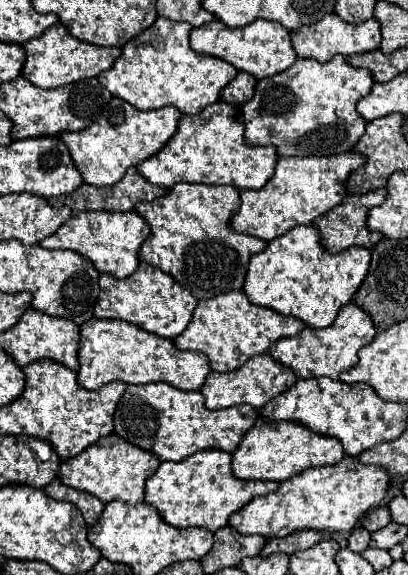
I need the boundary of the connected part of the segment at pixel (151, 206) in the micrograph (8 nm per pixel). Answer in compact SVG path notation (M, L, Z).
M176 184L166 196L160 196L152 202L138 202L134 212L138 212L142 218L146 216L150 226L150 236L144 240L138 258L170 274L198 300L240 290L246 278L250 256L262 252L266 242L254 236L236 234L228 226L230 214L238 206L240 198L234 186L206 184Z

